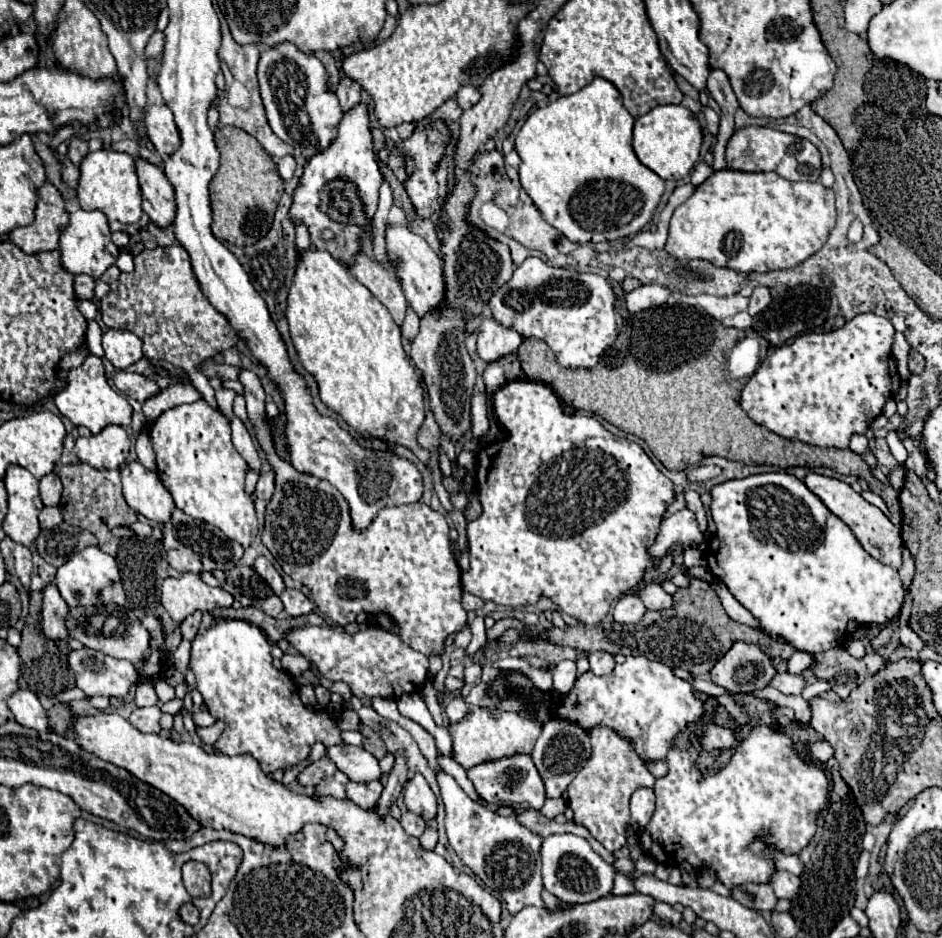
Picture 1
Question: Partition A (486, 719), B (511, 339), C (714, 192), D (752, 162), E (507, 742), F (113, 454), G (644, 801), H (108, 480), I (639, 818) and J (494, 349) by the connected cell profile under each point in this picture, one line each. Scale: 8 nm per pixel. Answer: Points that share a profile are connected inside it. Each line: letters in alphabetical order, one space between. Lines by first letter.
A E
B J
C
D
F
G I
H

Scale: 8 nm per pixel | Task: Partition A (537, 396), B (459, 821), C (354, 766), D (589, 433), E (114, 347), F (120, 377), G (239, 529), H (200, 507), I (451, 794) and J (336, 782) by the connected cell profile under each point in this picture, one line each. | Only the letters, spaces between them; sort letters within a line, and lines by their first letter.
A D
B I
C
E
F
G H
J

